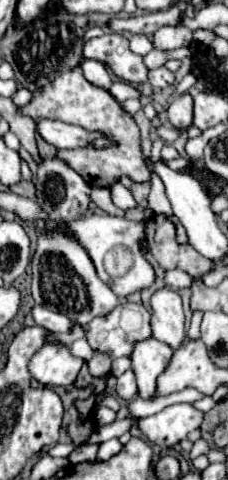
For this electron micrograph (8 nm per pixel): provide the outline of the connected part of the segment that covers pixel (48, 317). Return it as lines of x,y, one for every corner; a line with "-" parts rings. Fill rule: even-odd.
35,305
31,309
31,317
37,325
41,325
49,331
55,331
55,333
65,333
71,327
71,319
67,319
65,315
59,315
55,311
49,311
45,307
39,307
39,305

